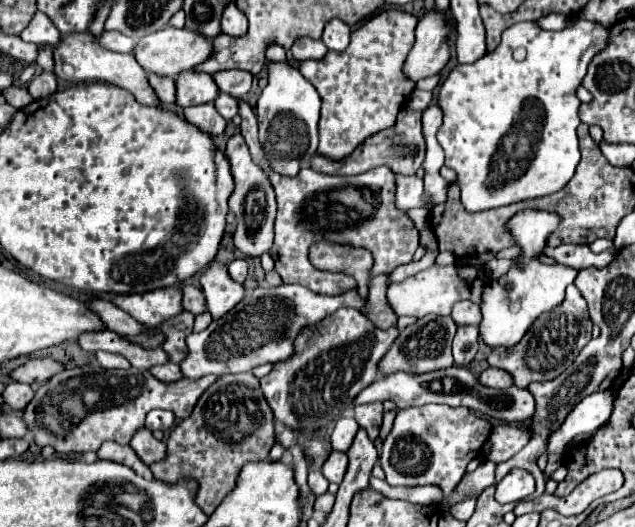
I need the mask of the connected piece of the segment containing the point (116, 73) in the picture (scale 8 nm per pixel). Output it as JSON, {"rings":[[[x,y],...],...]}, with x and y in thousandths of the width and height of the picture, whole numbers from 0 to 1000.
{"rings":[[[137,61],[99,68],[99,76],[93,80],[93,87],[87,91],[87,140],[96,152],[112,156],[112,159],[124,159],[124,156],[178,159],[178,163],[187,163],[187,167],[197,167],[200,175],[206,175],[216,190],[222,190],[222,197],[254,201],[254,194],[247,190],[247,178],[235,163],[231,137],[219,125],[219,118],[209,106],[206,102],[172,99],[172,95],[153,87],[146,80],[146,68],[137,65]]]}

